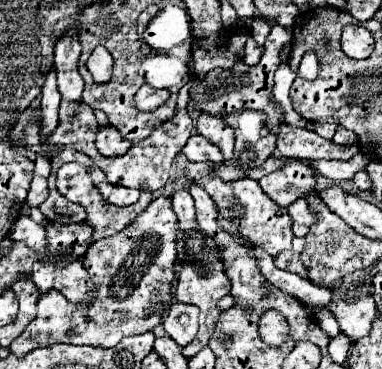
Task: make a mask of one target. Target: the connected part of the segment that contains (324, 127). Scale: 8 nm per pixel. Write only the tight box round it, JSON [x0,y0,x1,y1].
[313,123,337,140]

